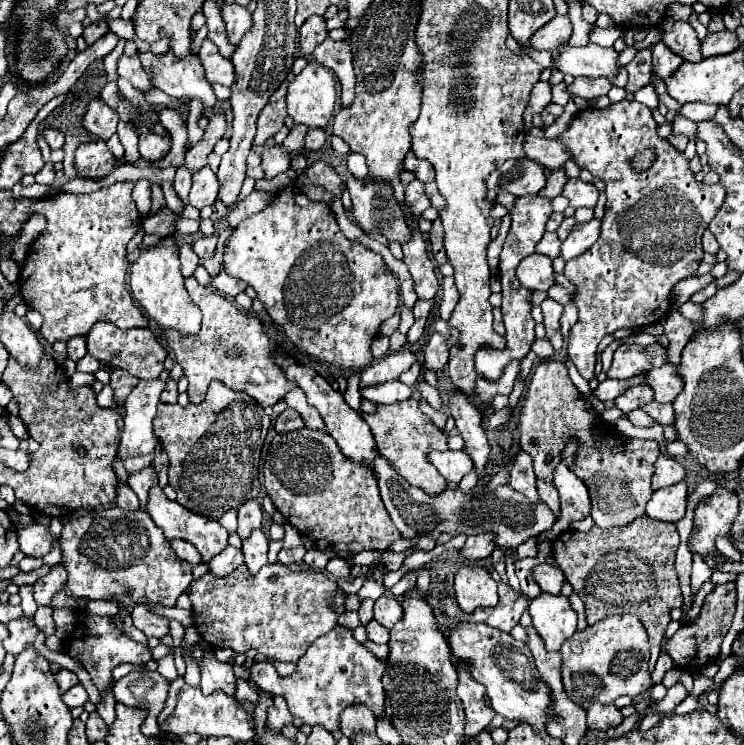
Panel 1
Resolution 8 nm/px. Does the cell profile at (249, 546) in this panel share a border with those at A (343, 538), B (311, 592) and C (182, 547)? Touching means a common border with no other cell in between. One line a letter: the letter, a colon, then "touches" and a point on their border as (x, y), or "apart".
A: apart
B: touches (256, 571)
C: apart

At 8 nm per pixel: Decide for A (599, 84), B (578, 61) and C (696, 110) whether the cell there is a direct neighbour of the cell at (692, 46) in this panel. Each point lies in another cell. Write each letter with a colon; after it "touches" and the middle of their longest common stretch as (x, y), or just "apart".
A: apart
B: apart
C: apart

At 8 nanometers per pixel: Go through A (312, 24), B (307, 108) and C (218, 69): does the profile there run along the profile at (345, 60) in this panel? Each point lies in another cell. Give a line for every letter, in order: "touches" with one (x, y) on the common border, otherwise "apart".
A: touches (317, 45)
B: touches (325, 67)
C: apart

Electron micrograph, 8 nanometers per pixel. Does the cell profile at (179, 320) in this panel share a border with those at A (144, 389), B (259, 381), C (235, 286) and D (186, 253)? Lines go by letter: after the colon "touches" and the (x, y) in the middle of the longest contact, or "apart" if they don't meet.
A: apart
B: touches (193, 303)
C: apart
D: touches (179, 263)

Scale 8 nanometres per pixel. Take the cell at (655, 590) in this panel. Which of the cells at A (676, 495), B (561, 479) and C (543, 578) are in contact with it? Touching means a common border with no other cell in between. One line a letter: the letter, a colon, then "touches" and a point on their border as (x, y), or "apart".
A: touches (660, 519)
B: touches (561, 533)
C: touches (562, 571)

